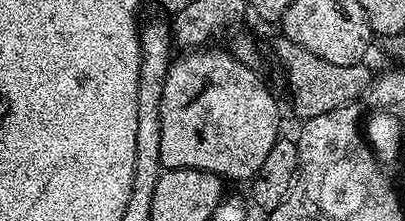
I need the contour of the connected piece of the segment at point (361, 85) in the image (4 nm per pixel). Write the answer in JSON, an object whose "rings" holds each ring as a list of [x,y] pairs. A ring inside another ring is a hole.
{"rings":[[[278,38],[275,42],[274,56],[278,59],[283,74],[286,75],[292,98],[292,110],[300,120],[310,120],[312,117],[349,107],[366,92],[372,82],[372,75],[370,76],[365,63],[336,66],[332,62],[324,62],[324,58],[304,50],[300,45],[285,38]]]}

